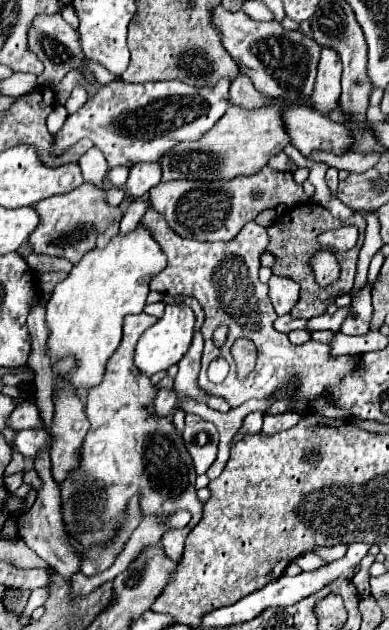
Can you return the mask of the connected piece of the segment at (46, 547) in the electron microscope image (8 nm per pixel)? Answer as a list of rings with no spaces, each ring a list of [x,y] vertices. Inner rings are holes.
[[[49,450],[45,452],[39,452],[35,456],[35,470],[39,472],[41,480],[43,480],[43,488],[41,492],[37,494],[37,500],[35,504],[19,518],[19,536],[27,542],[27,546],[31,550],[35,550],[45,562],[49,562],[49,566],[53,570],[57,570],[63,580],[69,580],[71,574],[77,574],[79,572],[79,560],[81,560],[81,554],[71,546],[69,538],[67,538],[67,532],[63,528],[63,522],[61,522],[61,500],[59,500],[59,486],[51,474],[51,460],[49,460]]]

